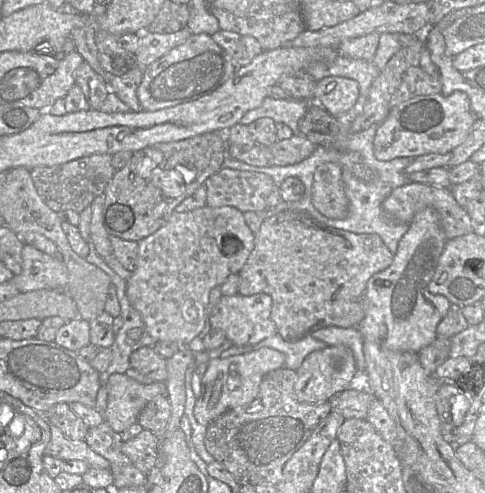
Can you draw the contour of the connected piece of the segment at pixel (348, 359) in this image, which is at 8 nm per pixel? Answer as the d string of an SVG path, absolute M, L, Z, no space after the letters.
M336 345L336 346L327 346L324 349L320 349L320 350L316 350L312 353L310 353L303 361L303 363L301 364L301 366L296 370L297 373L297 380L295 382L294 385L294 393L295 396L297 398L298 401L300 401L301 403L310 403L310 404L317 404L317 403L321 403L321 402L325 402L325 401L331 401L337 394L339 394L340 392L346 390L348 387L350 387L350 385L353 383L363 383L363 379L360 379L360 374L365 374L364 373L359 373L357 366L356 366L356 361L353 355L353 352L350 348L348 348L347 346L344 345Z

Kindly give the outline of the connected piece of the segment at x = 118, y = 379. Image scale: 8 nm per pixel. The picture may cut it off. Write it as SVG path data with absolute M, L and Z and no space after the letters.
M114 373L106 382L107 406L103 412L104 421L121 433L132 424L145 405L160 395L166 395L167 384L155 381L140 383L126 373Z

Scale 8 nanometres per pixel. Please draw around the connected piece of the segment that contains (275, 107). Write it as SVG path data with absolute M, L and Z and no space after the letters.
M266 97L262 104L243 115L240 123L249 125L253 121L268 117L273 119L276 123L284 123L291 128L294 134L299 134L298 122L306 113L308 108L308 101L286 98L275 99Z

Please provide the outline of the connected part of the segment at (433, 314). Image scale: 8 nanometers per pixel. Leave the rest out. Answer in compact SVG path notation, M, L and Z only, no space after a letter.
M424 208L415 215L409 224L408 231L400 239L392 264L371 276L367 282L367 312L357 326L363 340L374 342L388 350L419 353L421 349L430 345L438 337L436 328L452 303L443 295L432 294L428 285L433 278L447 240L438 213L434 208Z

